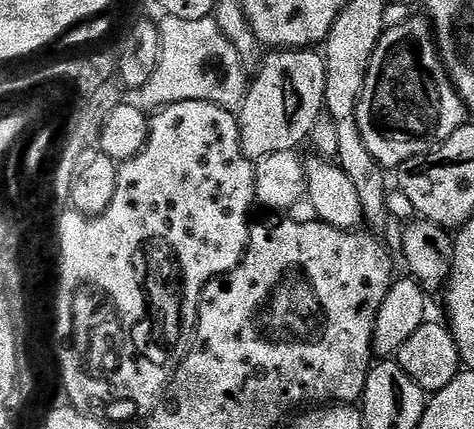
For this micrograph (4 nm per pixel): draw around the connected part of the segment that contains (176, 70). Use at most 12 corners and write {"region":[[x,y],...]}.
{"region":[[163,16],[141,104],[211,101],[234,111],[248,88],[213,16]]}

